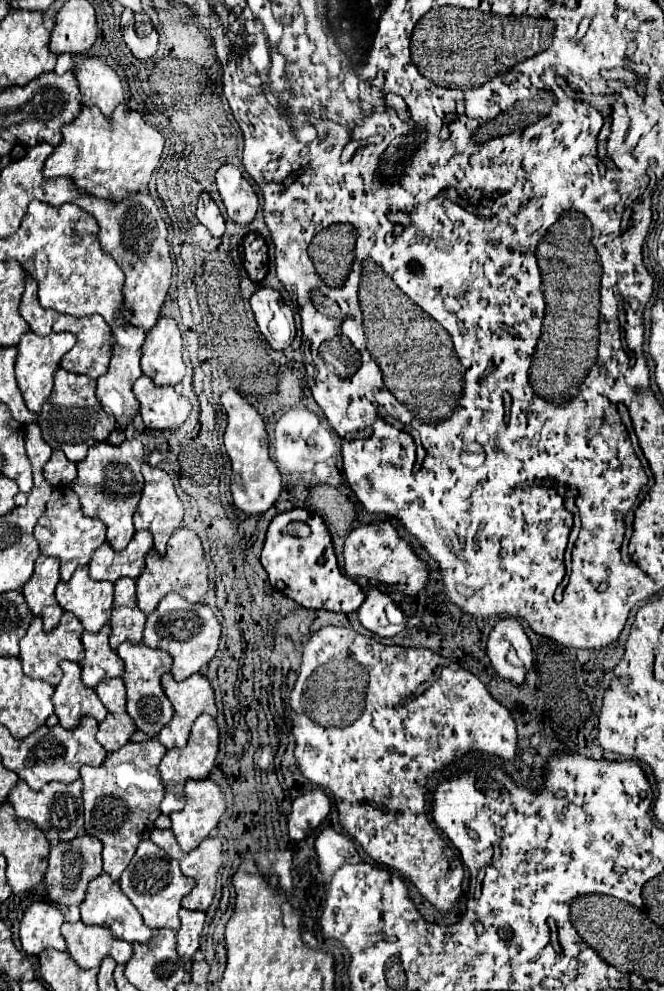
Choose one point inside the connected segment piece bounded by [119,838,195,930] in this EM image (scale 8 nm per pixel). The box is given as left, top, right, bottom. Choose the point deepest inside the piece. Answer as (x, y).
(154, 883)

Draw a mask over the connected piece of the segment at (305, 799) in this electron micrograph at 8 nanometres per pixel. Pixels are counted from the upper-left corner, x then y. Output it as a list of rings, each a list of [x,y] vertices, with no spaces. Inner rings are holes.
[[[309,790],[293,800],[289,816],[289,836],[299,842],[317,830],[331,810],[331,800],[323,790]]]

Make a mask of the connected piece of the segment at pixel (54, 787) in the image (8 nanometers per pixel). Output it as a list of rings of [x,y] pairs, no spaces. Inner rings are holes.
[[[77,780],[73,784],[51,782],[49,786],[45,786],[39,792],[29,790],[29,786],[25,786],[25,782],[19,782],[19,786],[13,788],[13,792],[9,794],[9,804],[13,806],[15,816],[19,820],[31,820],[45,834],[45,838],[51,844],[57,844],[57,842],[63,842],[63,840],[73,840],[83,828],[81,790],[83,790],[81,780]]]

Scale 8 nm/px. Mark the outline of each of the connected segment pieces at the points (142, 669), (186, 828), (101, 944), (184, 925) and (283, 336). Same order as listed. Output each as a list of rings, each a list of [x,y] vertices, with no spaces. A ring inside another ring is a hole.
[[[123,642],[117,654],[125,664],[123,682],[127,686],[127,714],[131,716],[139,732],[157,738],[161,728],[165,728],[173,718],[173,706],[161,688],[161,676],[171,670],[171,658],[161,650],[149,650],[145,644],[131,642]]]
[[[205,778],[201,782],[187,782],[185,798],[185,808],[171,814],[171,830],[179,846],[191,852],[213,828],[217,828],[225,812],[225,796],[211,778]]]
[[[65,922],[61,932],[69,946],[71,958],[83,970],[99,968],[103,958],[107,956],[113,958],[117,964],[125,964],[133,954],[133,948],[129,942],[113,938],[111,932],[101,926],[87,926],[83,922],[77,922],[77,924]]]
[[[185,908],[181,910],[181,930],[177,932],[177,952],[187,970],[191,968],[193,954],[199,950],[203,922],[205,922],[205,912],[193,912]]]
[[[261,286],[249,302],[269,346],[273,350],[285,350],[295,338],[295,322],[291,308],[283,302],[281,294],[269,286]]]

